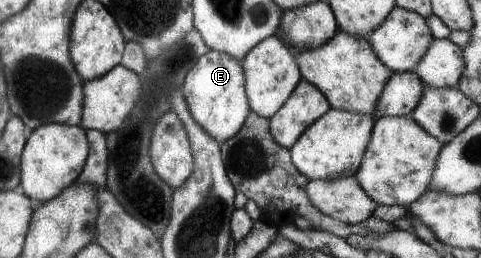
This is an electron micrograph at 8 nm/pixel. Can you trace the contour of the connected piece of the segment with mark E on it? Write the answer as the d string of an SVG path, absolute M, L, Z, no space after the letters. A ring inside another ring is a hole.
M211 49L188 71L182 83L182 92L192 118L220 144L241 130L251 112L240 62L229 54Z

